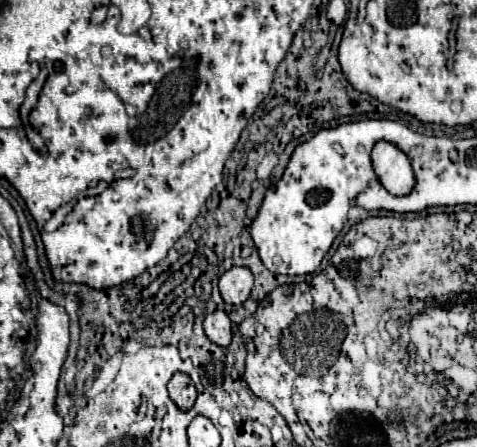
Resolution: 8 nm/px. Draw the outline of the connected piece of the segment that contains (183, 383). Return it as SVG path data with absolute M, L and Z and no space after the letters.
M176 373L168 381L168 395L176 403L176 407L182 411L188 411L196 401L194 383L190 381L190 377L186 373Z

